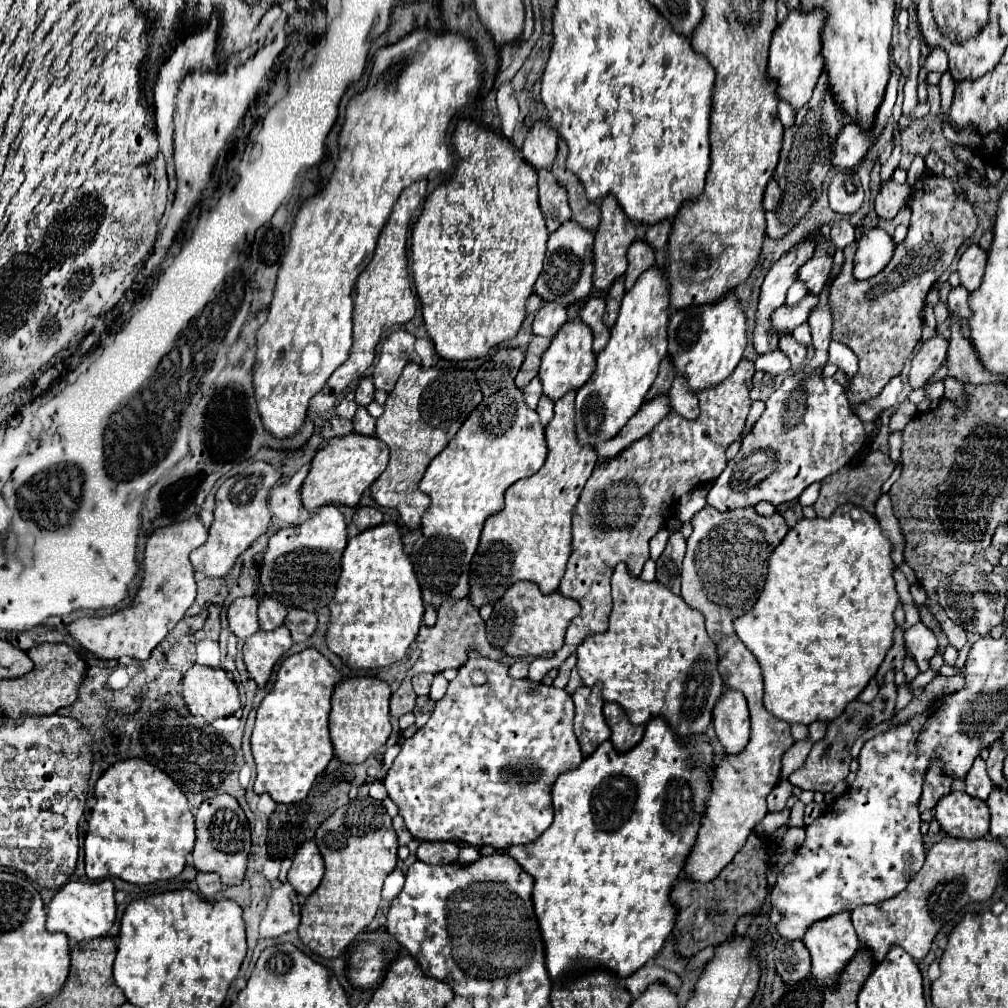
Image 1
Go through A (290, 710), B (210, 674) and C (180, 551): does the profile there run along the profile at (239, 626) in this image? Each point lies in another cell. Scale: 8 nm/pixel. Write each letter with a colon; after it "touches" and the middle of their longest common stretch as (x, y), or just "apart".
A: apart
B: apart
C: apart

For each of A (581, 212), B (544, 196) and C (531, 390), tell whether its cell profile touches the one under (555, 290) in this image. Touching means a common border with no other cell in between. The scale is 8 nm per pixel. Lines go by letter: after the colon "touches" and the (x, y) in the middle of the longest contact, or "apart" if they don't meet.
A: touches (581, 226)
B: touches (560, 227)
C: apart

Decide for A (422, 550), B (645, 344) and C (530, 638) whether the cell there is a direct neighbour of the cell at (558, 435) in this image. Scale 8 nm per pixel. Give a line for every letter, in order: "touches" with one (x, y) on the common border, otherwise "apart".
A: touches (503, 508)
B: touches (574, 425)
C: touches (530, 582)

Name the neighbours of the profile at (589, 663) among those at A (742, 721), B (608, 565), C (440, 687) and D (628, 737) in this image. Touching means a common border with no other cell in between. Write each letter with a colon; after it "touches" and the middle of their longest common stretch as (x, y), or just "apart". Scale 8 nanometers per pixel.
A: touches (714, 705)
B: touches (612, 602)
C: apart
D: touches (624, 712)

